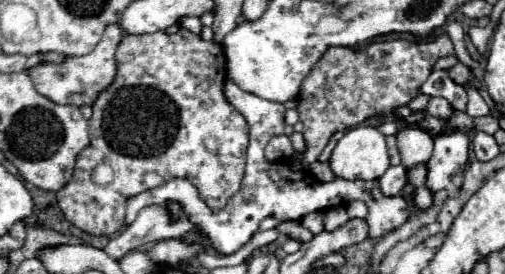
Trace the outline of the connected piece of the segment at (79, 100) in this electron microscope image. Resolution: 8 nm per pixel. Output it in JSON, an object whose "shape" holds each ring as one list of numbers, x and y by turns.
{"shape":[[117,24,107,26,101,42,97,44,97,48,85,56,69,56,65,58,61,64,39,64,37,68,29,70,29,76,37,88,39,94,47,96,49,100,53,100,55,104,73,104,73,106,91,106,95,102,95,98,99,96,101,90,105,90,117,72,117,64,115,64,115,50,119,46,123,38,123,32]]}

